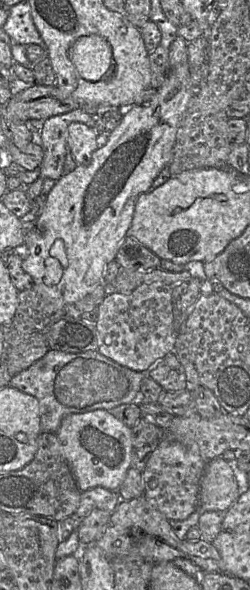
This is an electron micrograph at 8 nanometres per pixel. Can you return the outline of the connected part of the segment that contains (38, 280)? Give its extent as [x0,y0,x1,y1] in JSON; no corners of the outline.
[22,35,193,305]

